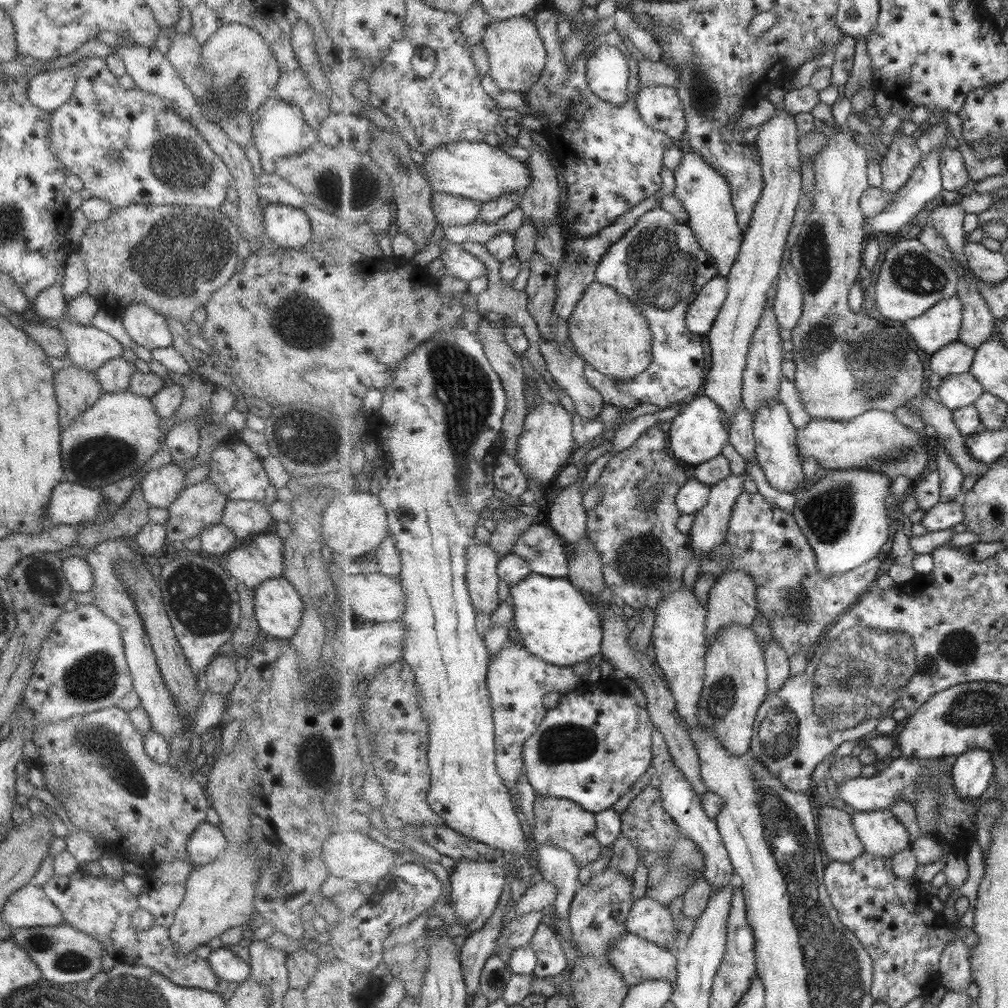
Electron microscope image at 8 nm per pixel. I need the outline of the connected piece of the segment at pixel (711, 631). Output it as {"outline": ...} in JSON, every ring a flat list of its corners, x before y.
{"outline":[[731,569,724,572,720,580,713,586,710,591,710,601,707,607,707,646,711,645,711,641,717,637,717,633,735,623,735,625,743,625,743,627,752,627,753,621,757,618,757,588,756,580,745,569]]}

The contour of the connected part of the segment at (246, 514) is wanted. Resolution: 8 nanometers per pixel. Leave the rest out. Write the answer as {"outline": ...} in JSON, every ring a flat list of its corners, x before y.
{"outline":[[226,499,220,524,240,540,249,534,259,534,272,523,269,506,257,500]]}

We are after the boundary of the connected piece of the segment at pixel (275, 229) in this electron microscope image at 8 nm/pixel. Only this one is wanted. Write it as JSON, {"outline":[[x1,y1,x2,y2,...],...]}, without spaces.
{"outline":[[263,204,263,232,268,244,284,249,301,248,314,239,302,208]]}

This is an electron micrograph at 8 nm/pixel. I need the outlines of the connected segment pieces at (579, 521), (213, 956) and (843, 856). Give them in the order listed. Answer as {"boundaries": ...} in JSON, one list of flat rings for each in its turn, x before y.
{"boundaries":[[[582,479,562,488,548,510,550,528,567,544,576,544,587,538,588,511,583,506]],[[225,946,211,949,206,960,215,976,225,982,242,983,249,976,249,964]],[[825,806,818,816,821,840,831,861,853,862,864,854,865,847,853,825,852,814]]]}

